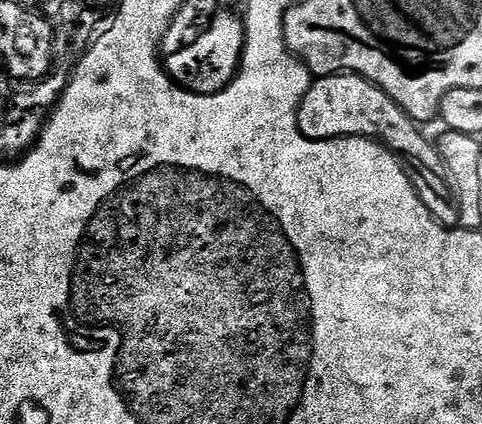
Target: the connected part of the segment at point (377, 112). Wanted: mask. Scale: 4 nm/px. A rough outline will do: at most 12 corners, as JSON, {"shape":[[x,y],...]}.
{"shape":[[317,77],[298,107],[309,140],[364,136],[406,161],[425,208],[459,225],[437,145],[372,79]]}

